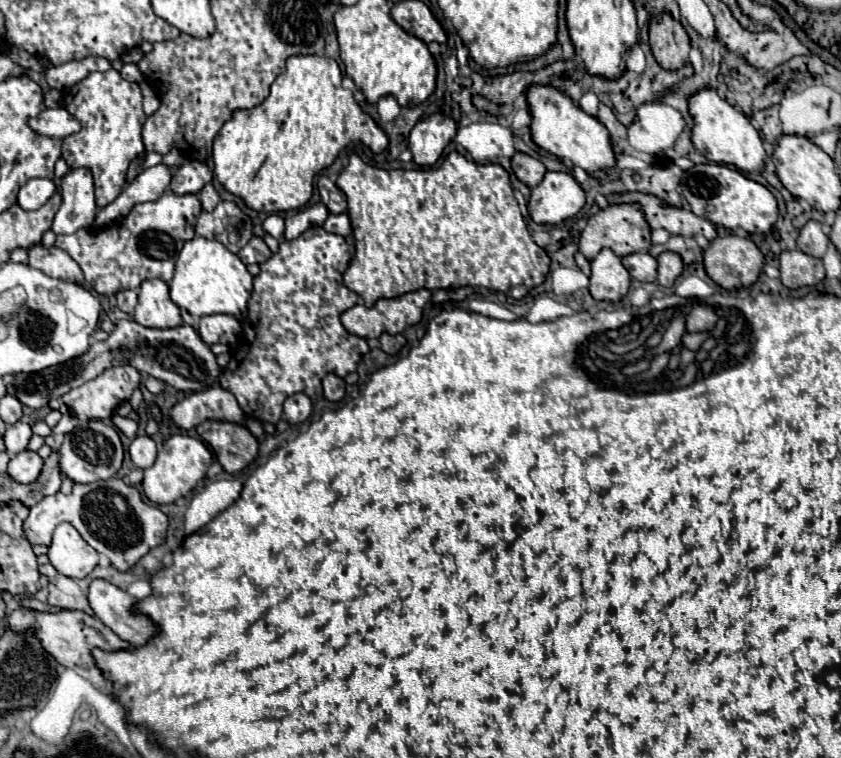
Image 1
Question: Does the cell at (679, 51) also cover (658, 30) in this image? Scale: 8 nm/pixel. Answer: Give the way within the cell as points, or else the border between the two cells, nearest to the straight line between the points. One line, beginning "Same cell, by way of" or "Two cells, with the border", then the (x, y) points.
Same cell, by way of (673, 45)

